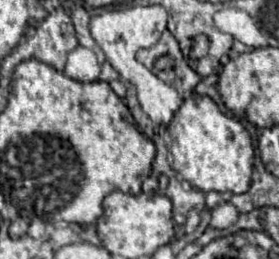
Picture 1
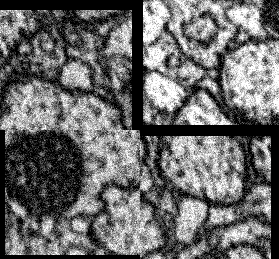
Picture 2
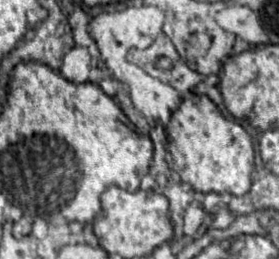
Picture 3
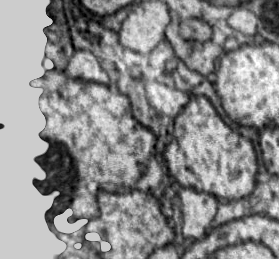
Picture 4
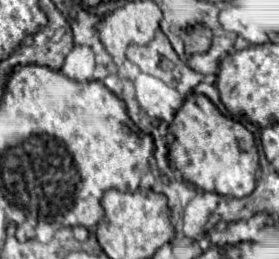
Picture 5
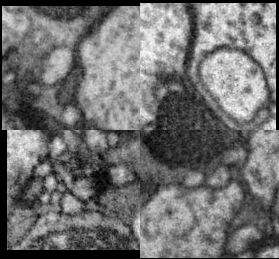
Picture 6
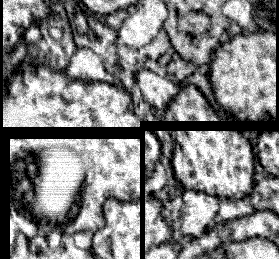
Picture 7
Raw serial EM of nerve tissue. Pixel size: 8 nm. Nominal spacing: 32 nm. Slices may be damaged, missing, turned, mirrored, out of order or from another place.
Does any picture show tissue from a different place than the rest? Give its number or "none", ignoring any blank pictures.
6

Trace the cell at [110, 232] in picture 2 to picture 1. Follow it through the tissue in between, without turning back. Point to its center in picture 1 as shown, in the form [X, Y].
[134, 226]

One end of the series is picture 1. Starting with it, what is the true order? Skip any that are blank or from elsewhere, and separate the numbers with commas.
1, 3, 5, 2, 7, 4

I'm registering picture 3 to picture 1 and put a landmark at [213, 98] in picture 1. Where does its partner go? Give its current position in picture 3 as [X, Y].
[214, 99]

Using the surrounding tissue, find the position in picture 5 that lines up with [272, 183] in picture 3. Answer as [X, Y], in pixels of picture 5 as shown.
[275, 185]

